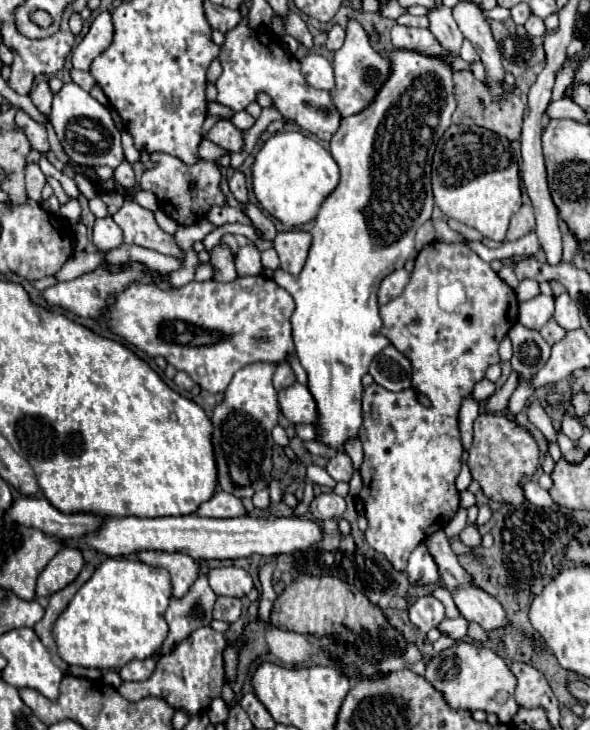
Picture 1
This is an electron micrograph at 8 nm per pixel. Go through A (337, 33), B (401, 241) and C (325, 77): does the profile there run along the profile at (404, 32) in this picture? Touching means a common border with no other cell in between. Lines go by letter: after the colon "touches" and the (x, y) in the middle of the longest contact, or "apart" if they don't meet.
A: apart
B: touches (426, 55)
C: apart

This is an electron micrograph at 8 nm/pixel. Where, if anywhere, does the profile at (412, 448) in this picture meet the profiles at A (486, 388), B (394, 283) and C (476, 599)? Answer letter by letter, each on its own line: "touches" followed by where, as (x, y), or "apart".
A: touches (475, 384)
B: touches (399, 294)
C: touches (432, 533)

